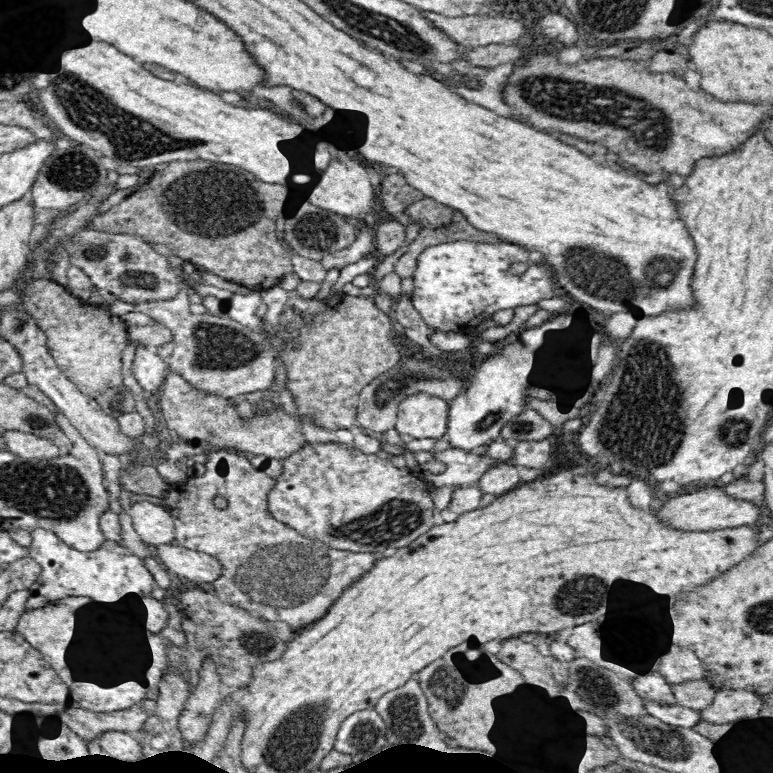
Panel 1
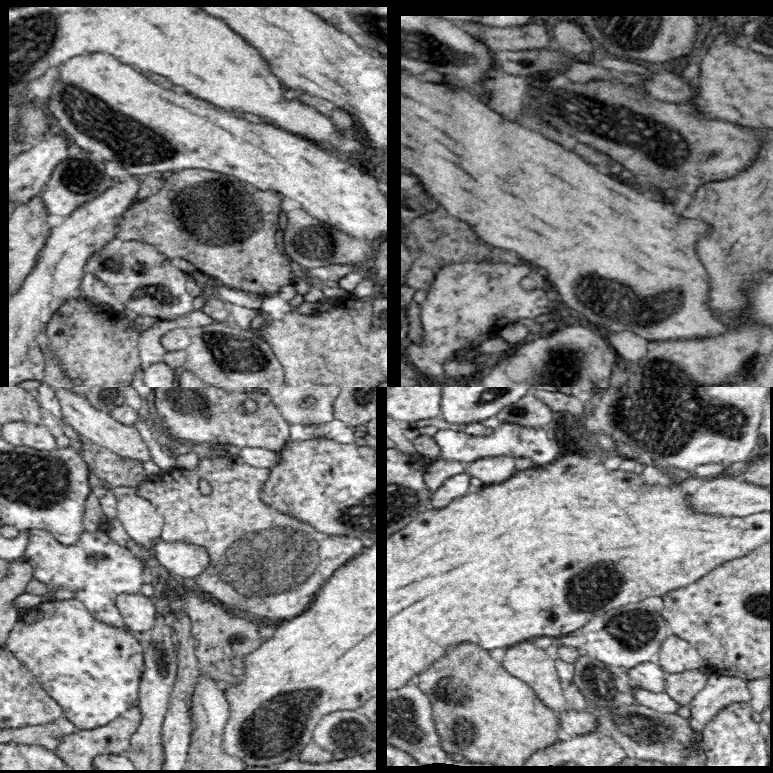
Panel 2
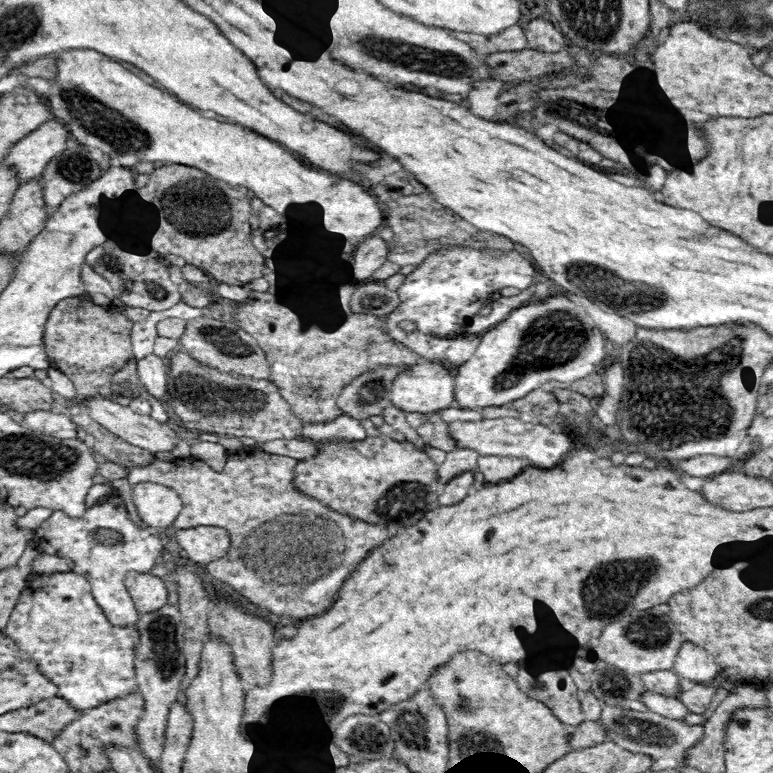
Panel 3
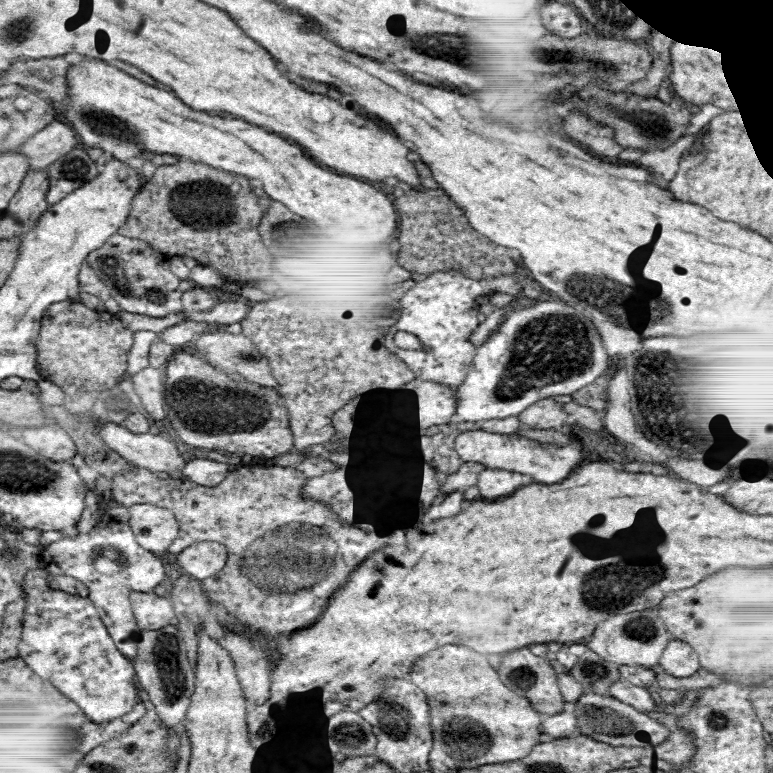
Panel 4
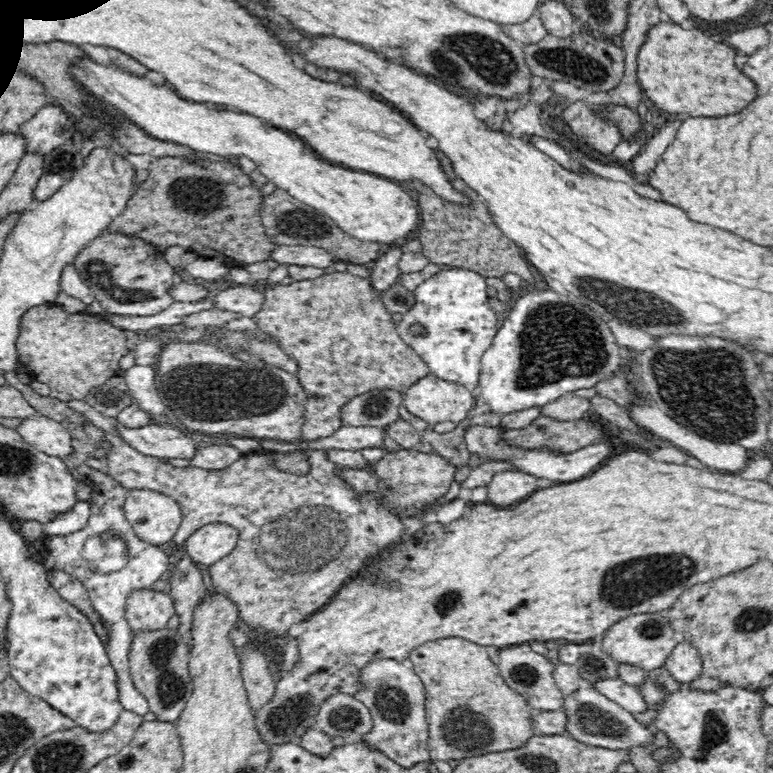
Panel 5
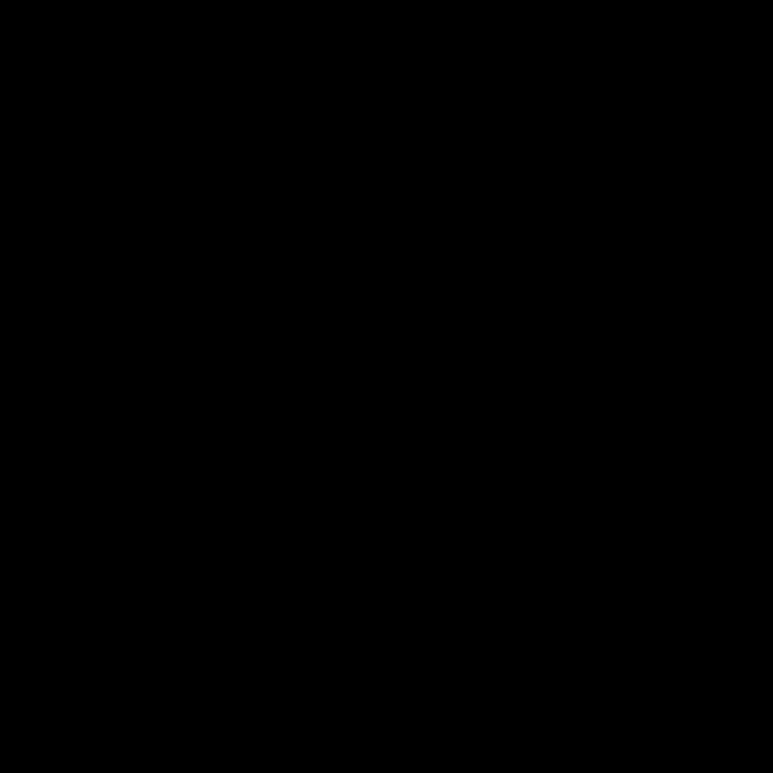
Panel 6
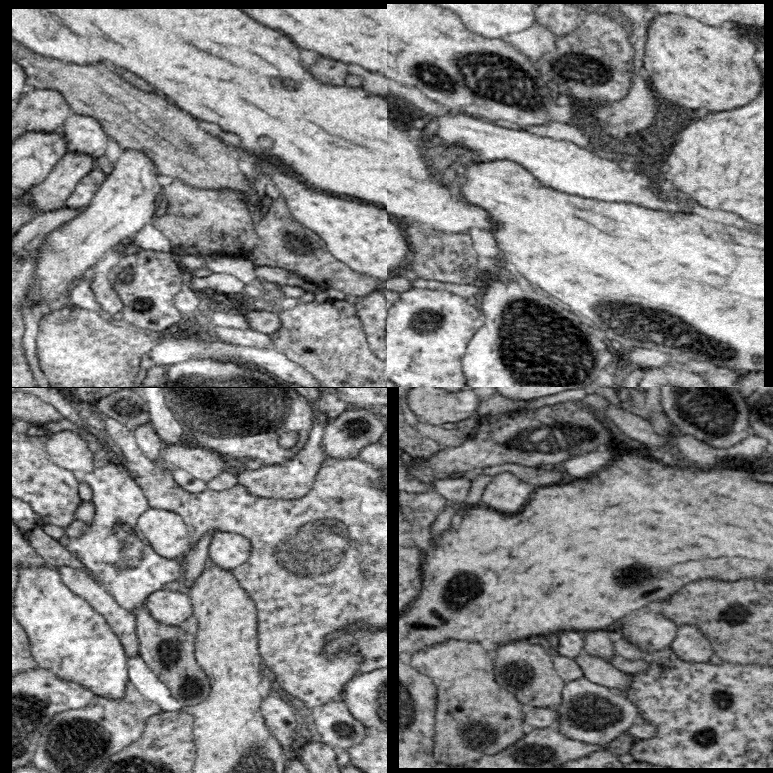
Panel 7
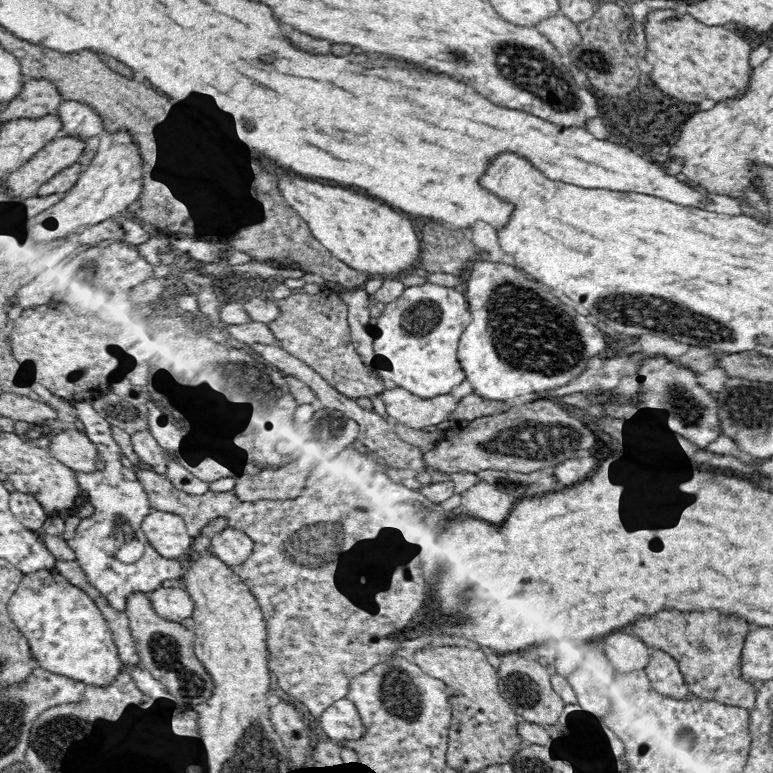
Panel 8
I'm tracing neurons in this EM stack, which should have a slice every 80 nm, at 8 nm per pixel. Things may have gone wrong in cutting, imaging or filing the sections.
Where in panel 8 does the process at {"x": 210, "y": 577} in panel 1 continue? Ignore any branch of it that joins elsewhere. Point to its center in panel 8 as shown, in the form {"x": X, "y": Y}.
{"x": 233, "y": 546}

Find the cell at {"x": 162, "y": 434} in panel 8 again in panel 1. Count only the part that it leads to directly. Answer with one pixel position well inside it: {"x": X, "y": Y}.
{"x": 150, "y": 369}

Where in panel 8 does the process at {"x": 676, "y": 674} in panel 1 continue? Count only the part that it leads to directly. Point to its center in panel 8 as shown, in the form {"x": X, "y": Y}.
{"x": 665, "y": 674}

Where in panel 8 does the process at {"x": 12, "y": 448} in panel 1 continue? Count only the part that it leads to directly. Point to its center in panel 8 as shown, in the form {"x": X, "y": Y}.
{"x": 74, "y": 449}

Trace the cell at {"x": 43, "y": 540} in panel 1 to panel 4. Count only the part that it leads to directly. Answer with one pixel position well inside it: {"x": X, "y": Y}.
{"x": 109, "y": 561}

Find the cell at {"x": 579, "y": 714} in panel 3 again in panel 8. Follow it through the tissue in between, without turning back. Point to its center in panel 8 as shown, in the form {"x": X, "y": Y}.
{"x": 525, "y": 686}

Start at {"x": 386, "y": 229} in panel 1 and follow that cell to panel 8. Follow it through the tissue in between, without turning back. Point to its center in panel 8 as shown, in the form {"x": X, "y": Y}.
{"x": 358, "y": 302}

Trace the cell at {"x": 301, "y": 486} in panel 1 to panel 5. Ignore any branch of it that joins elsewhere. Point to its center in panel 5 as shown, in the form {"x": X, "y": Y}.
{"x": 408, "y": 481}

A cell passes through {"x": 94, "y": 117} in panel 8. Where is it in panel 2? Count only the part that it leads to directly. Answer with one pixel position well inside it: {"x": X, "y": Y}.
{"x": 27, "y": 174}

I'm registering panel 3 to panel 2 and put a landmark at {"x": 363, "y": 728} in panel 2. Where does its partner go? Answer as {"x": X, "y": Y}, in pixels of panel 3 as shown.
{"x": 387, "y": 736}

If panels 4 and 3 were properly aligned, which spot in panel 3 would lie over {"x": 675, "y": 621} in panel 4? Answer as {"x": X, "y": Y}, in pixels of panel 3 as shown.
{"x": 684, "y": 619}

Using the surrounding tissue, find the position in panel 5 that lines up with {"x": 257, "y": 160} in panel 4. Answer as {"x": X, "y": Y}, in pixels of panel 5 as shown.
{"x": 264, "y": 150}

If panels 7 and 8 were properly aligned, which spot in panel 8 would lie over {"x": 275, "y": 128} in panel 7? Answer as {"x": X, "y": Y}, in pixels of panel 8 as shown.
{"x": 254, "y": 106}

